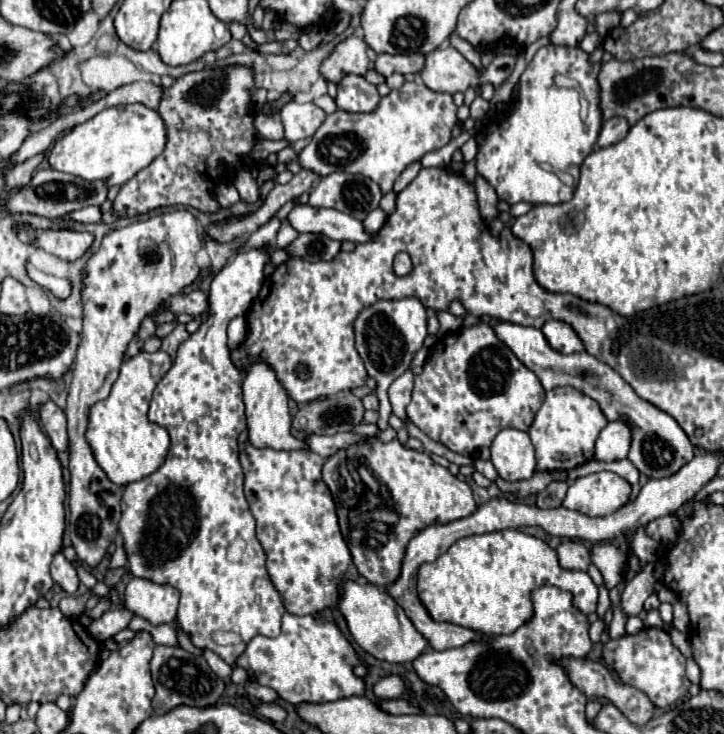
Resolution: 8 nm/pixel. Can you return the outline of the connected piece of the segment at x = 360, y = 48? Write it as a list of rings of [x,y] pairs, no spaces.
[[[348,35],[340,43],[336,43],[332,53],[322,61],[320,73],[324,75],[324,79],[334,83],[338,83],[340,75],[346,75],[346,73],[364,75],[370,65],[366,51],[368,51],[368,45],[364,39],[356,35]]]

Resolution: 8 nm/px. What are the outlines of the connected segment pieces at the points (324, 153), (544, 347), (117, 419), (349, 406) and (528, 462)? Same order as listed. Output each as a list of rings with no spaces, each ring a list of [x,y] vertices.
[[[404,83],[400,89],[392,89],[390,95],[382,97],[378,107],[370,113],[348,113],[348,111],[338,109],[336,113],[328,115],[328,119],[312,137],[310,145],[298,155],[298,161],[304,169],[316,171],[318,175],[328,175],[334,171],[366,175],[382,187],[382,193],[390,193],[394,181],[410,163],[420,161],[426,153],[436,151],[450,141],[452,127],[458,121],[456,111],[458,107],[454,105],[450,93],[434,93],[422,83]]]
[[[492,319],[490,323],[492,323],[498,339],[504,341],[512,349],[512,353],[530,371],[534,371],[538,375],[538,379],[546,391],[550,391],[552,387],[560,387],[560,385],[576,387],[578,391],[584,391],[588,397],[598,401],[598,405],[604,411],[604,415],[608,417],[608,421],[616,421],[616,419],[628,421],[628,425],[632,427],[632,447],[630,447],[628,459],[648,479],[670,477],[682,465],[692,461],[694,445],[690,443],[684,429],[676,423],[676,419],[672,419],[668,413],[664,413],[656,405],[638,397],[636,391],[612,367],[608,367],[606,363],[600,363],[596,357],[588,355],[586,351],[572,353],[572,355],[554,351],[548,345],[548,341],[540,329],[516,325],[516,323],[502,323],[496,319]]]
[[[140,351],[136,357],[128,359],[122,365],[120,377],[112,385],[110,397],[90,407],[86,439],[88,445],[92,447],[96,463],[116,485],[128,485],[136,479],[142,479],[144,475],[156,471],[164,461],[164,455],[170,445],[168,431],[148,419],[148,405],[154,387],[170,371],[170,367],[172,357],[166,351],[156,353]]]
[[[350,391],[338,393],[334,397],[326,397],[320,401],[312,401],[302,405],[294,415],[292,425],[300,431],[316,433],[316,435],[336,435],[346,433],[354,425],[358,425],[364,417],[362,401]]]
[[[512,427],[502,429],[490,445],[490,461],[506,481],[530,479],[536,469],[536,459],[528,433]]]

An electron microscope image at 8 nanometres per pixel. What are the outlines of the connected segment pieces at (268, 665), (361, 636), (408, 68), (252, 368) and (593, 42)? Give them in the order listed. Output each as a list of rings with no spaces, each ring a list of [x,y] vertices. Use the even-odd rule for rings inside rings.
[[[284,613],[282,617],[282,633],[278,637],[256,637],[248,643],[246,651],[236,661],[238,667],[248,671],[250,681],[260,685],[272,687],[284,701],[298,705],[298,703],[328,703],[338,701],[342,697],[354,697],[364,693],[364,681],[352,673],[352,667],[358,665],[358,655],[354,647],[346,641],[340,629],[326,621],[322,615],[292,615]]]
[[[344,581],[338,609],[346,617],[354,641],[376,659],[384,659],[388,663],[408,663],[420,657],[428,647],[428,641],[414,629],[410,619],[404,615],[404,609],[396,605],[394,599],[376,585],[360,585],[356,581]],[[378,643],[382,643],[382,649],[378,647]]]
[[[380,53],[374,69],[388,77],[390,73],[418,73],[420,67],[424,65],[424,57],[422,55],[388,55],[388,53]]]
[[[262,361],[250,363],[244,369],[244,405],[248,419],[248,439],[254,447],[272,447],[272,449],[308,449],[308,445],[290,435],[290,413],[288,413],[288,395],[276,373]]]
[[[594,31],[590,34],[587,34],[584,39],[579,44],[579,47],[586,51],[586,53],[590,54],[596,48],[602,46],[603,40],[602,38]]]

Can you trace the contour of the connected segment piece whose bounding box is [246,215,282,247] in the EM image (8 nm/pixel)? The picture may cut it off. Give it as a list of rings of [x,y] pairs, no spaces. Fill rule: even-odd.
[[[274,215],[266,225],[262,225],[256,233],[250,235],[250,239],[246,241],[246,247],[260,247],[264,243],[276,243],[276,233],[280,229],[280,219]]]

